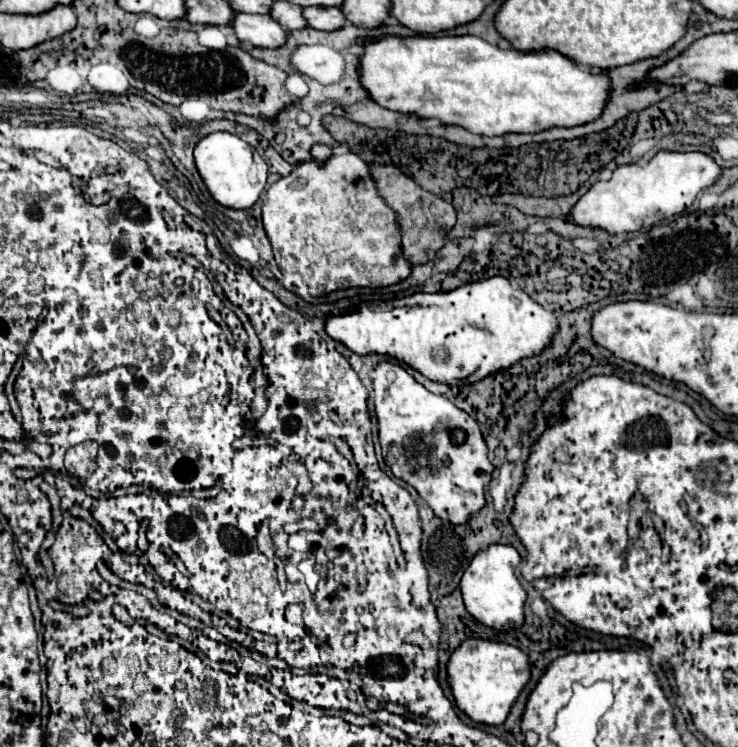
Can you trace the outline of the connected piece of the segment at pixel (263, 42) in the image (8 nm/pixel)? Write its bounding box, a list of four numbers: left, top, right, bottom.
[232,12,288,48]

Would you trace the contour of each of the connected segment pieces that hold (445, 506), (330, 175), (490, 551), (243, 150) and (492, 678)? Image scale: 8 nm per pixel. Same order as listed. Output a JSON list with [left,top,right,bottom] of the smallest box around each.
[[372,362,494,524],[262,152,412,298],[460,544,526,632],[194,132,268,208],[448,638,532,724]]

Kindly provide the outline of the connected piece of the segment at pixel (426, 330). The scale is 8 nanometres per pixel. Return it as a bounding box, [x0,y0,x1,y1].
[326,276,558,384]

